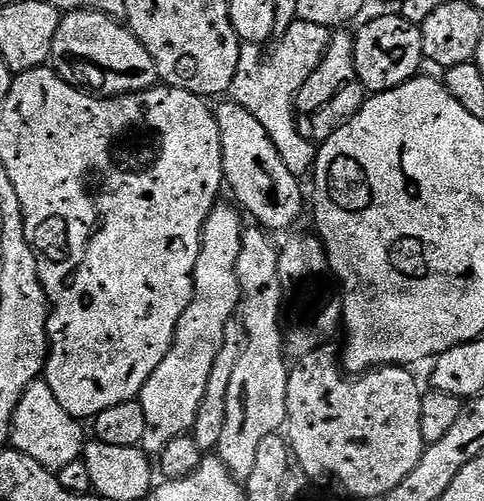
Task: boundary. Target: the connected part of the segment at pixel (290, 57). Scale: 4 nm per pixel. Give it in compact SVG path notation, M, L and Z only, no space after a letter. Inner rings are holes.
M297 20L283 37L274 42L275 50L268 57L259 54L262 52L258 45L240 44L237 75L233 75L229 90L234 101L245 107L245 111L249 111L249 115L253 115L253 119L257 119L257 123L269 131L269 139L273 139L273 147L277 147L285 167L289 167L289 171L293 171L298 178L314 170L317 149L305 139L305 135L301 135L299 124L295 122L295 96L321 63L331 35L332 30L321 27L321 23Z

